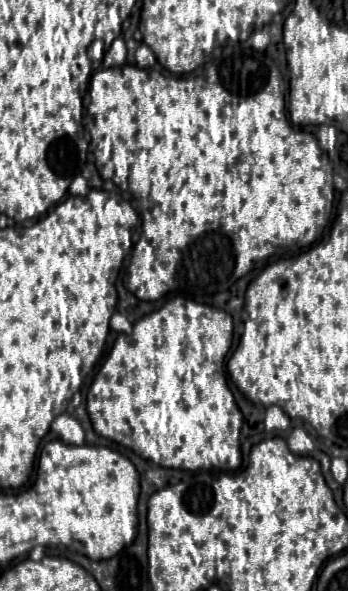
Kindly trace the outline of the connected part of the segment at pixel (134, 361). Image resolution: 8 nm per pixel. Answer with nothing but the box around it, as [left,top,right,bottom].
[88,296,242,472]

